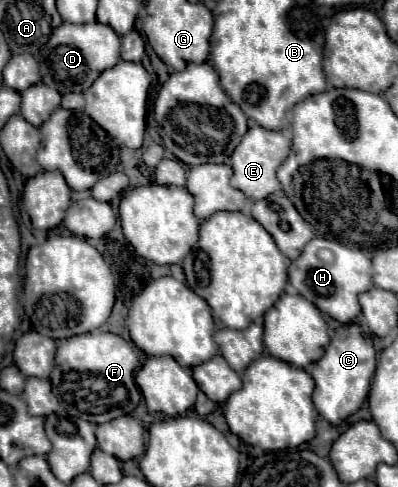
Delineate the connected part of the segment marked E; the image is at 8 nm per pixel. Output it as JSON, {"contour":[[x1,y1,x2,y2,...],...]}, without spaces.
{"contour":[[261,126,249,128,247,134,241,138,239,146,235,148,235,152,231,154,231,168,233,168,231,186,241,190,251,200,261,200,261,198,267,198,267,196,279,192,281,184,279,184,275,172,287,158,289,150,291,150,291,140,283,132,265,130]]}

